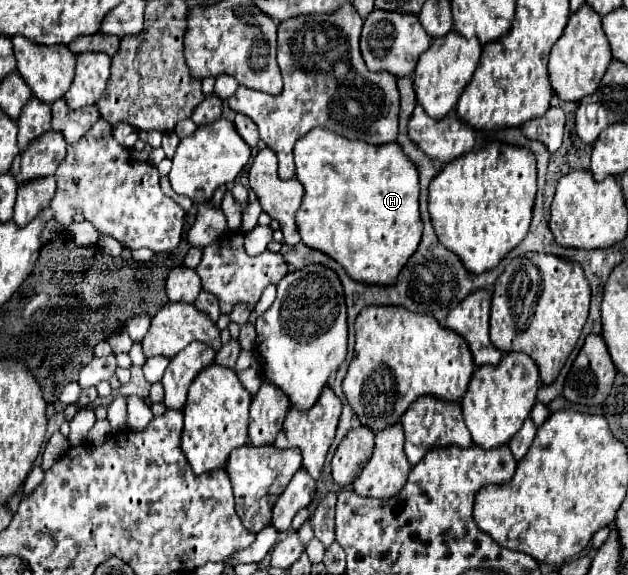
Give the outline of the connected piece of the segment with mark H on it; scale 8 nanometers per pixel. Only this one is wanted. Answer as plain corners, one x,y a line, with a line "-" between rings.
314,128
296,142
294,162
296,180
304,186
302,206
296,212
296,226
302,242
308,248
334,258
356,282
368,286
396,284
400,270
416,252
422,236
422,222
418,212
418,170
404,156
402,148
396,142
374,148
370,144
362,144
362,140
348,140
338,136
328,128

